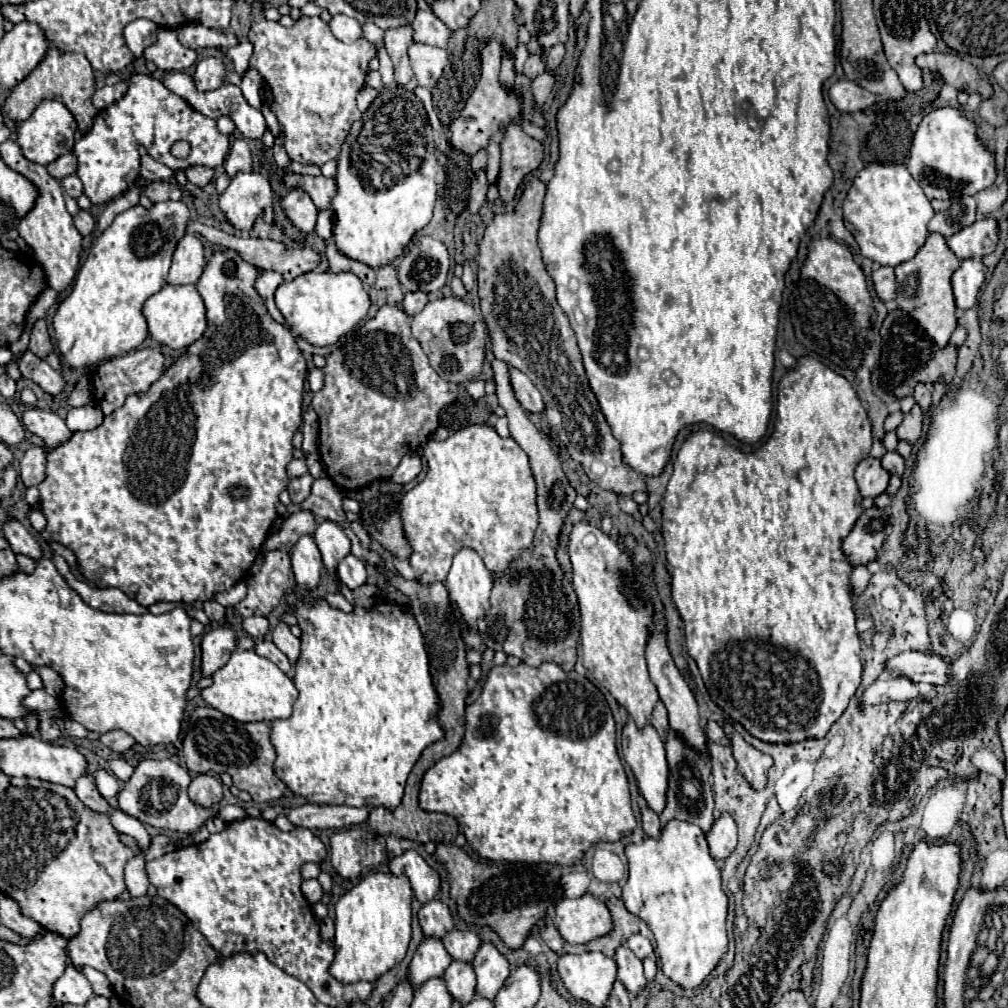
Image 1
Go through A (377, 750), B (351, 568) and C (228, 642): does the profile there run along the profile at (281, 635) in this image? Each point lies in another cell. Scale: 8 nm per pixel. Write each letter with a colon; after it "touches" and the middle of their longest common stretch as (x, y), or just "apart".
A: touches (300, 652)
B: apart
C: apart

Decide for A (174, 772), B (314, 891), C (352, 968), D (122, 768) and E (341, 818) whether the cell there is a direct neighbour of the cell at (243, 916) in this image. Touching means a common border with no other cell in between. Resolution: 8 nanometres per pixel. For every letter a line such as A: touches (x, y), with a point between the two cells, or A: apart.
A: touches (238, 820)
B: touches (303, 894)
C: touches (336, 978)
D: apart
E: touches (304, 828)

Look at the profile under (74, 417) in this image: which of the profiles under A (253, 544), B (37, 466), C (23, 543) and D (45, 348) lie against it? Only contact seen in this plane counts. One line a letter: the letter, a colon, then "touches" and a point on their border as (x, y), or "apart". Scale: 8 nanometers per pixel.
A: touches (92, 429)
B: apart
C: apart
D: apart

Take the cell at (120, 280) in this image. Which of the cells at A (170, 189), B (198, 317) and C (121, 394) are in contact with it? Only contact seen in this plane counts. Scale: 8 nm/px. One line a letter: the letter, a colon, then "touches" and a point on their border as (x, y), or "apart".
A: touches (167, 200)
B: touches (142, 308)
C: touches (117, 355)

